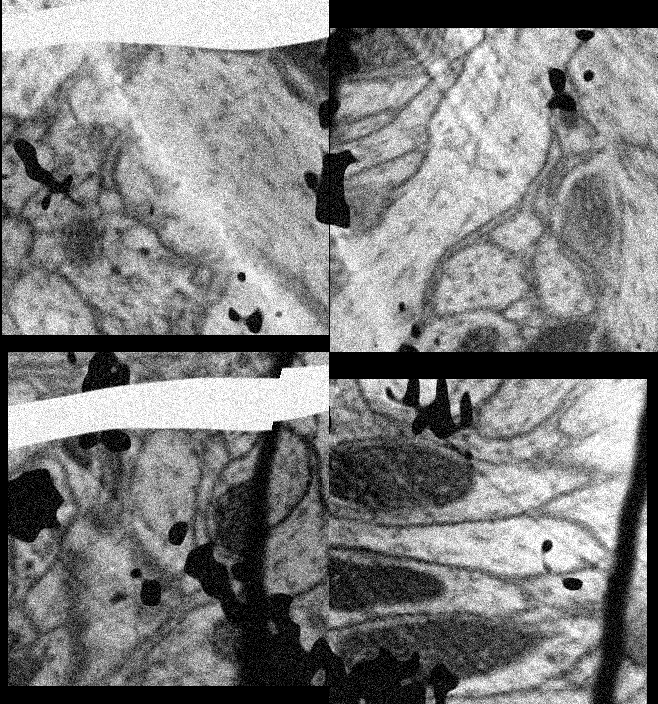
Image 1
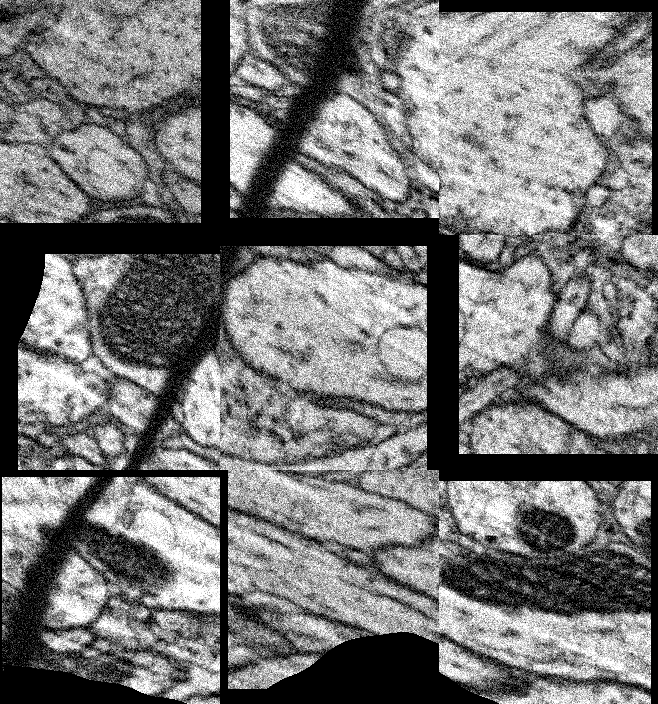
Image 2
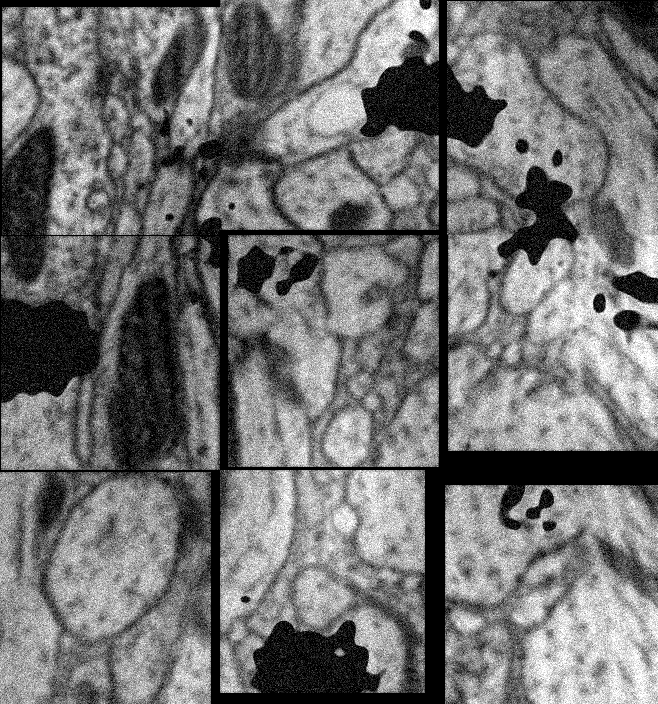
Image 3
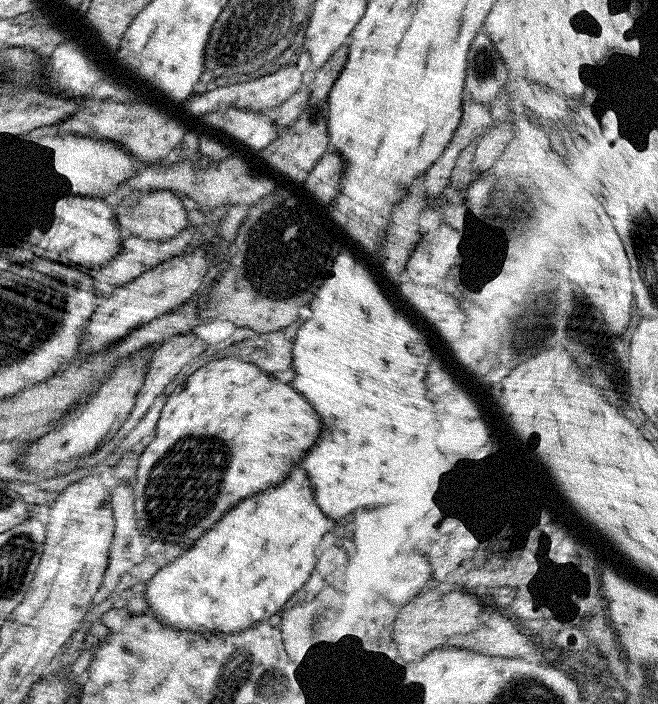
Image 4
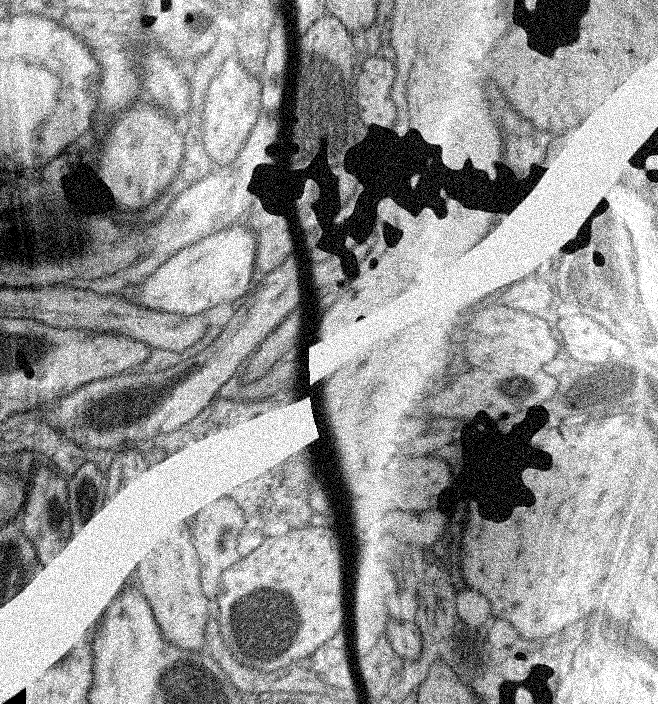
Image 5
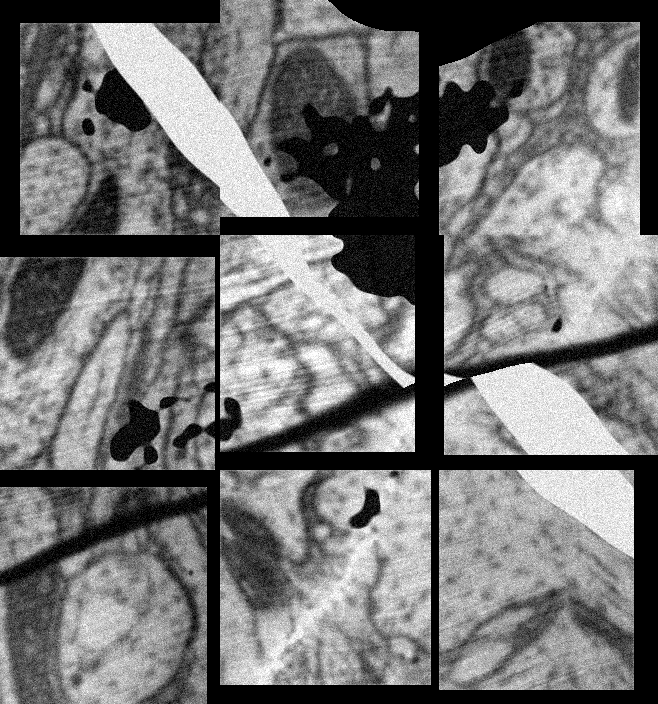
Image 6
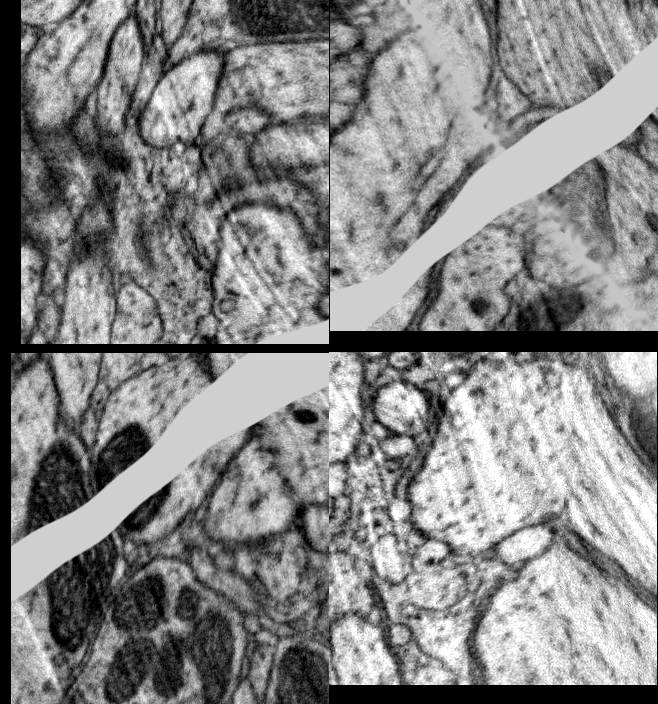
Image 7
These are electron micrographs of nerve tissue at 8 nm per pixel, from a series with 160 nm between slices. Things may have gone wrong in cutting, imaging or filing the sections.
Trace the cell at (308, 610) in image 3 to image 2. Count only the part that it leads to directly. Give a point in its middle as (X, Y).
(655, 248)

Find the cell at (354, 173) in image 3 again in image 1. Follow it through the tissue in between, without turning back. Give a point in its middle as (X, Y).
(611, 512)

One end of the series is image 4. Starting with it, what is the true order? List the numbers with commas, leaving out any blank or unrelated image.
4, 1, 5, 7, 2, 6, 3

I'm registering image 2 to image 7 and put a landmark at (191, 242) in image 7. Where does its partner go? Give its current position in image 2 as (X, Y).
(304, 412)

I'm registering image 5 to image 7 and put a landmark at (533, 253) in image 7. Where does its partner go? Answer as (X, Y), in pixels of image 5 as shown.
(561, 335)

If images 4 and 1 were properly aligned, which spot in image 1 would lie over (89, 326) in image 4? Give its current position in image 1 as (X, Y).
(498, 675)

